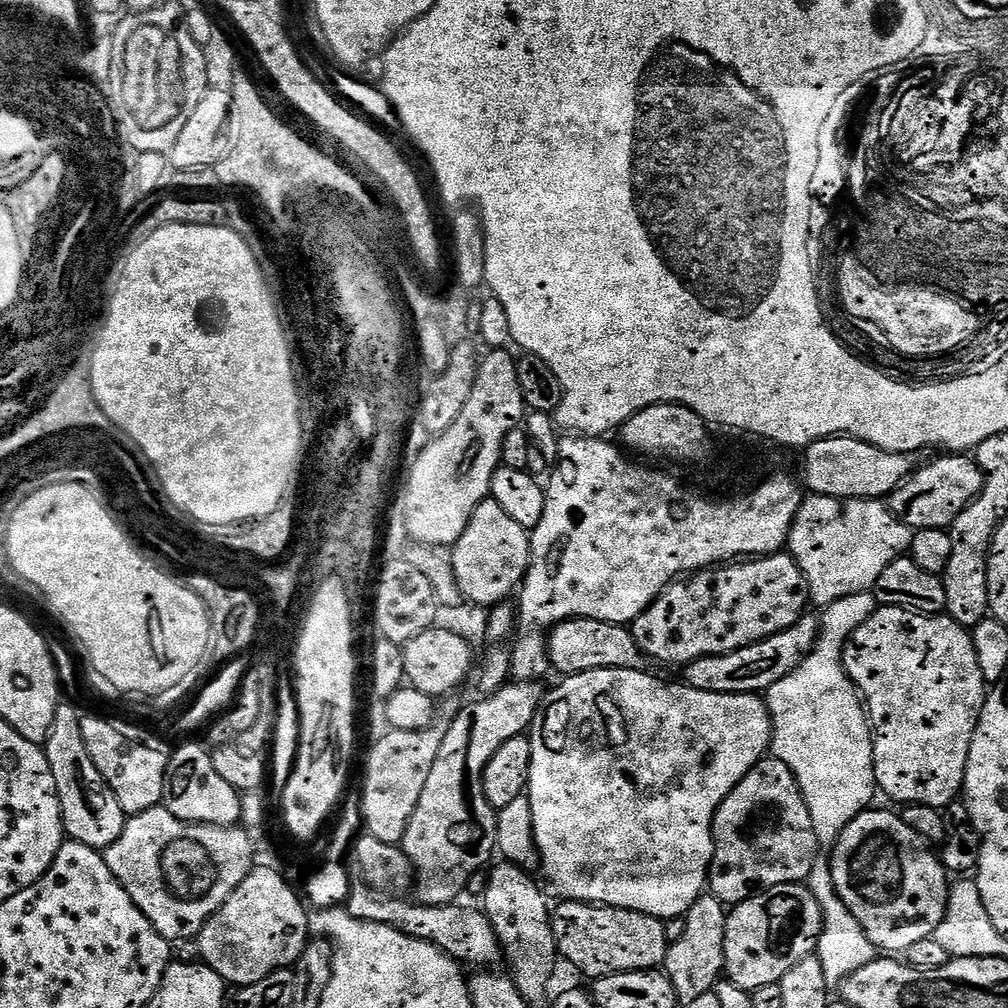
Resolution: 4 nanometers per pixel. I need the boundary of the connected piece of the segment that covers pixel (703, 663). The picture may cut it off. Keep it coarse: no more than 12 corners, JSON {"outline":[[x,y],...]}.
{"outline":[[805,614],[762,642],[683,665],[689,688],[764,694],[811,654]]}

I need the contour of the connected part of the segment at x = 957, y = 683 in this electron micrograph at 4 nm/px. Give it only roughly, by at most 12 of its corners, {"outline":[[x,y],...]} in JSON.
{"outline":[[877,607],[844,646],[876,787],[961,795],[986,685],[947,614]]}

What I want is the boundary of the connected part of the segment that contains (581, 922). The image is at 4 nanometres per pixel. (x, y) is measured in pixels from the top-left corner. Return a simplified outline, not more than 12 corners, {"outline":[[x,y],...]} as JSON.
{"outline":[[564,900],[556,951],[588,978],[663,965],[665,921]]}

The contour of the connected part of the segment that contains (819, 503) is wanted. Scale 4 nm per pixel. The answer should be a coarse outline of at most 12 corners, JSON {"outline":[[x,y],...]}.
{"outline":[[801,499],[786,548],[823,610],[913,531],[879,500]]}

